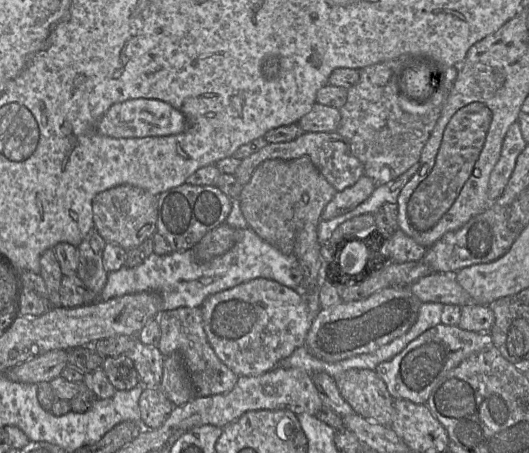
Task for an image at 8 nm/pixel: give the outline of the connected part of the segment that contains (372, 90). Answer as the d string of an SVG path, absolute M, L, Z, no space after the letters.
M403 60L386 61L359 69L359 80L347 88L346 103L339 109L341 120L336 132L345 138L351 153L362 163L364 175L371 178L376 187L395 180L415 163L419 163L421 152L458 75L458 67L440 67L442 76L441 79L434 79L437 89L433 94L426 99L412 100L403 94L399 77L404 68L415 68L417 65L404 66L405 63Z

